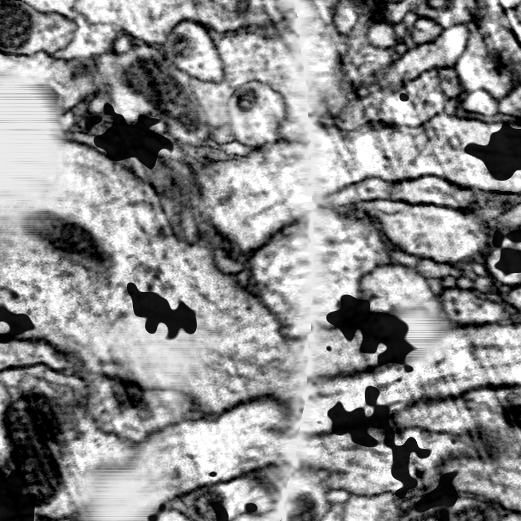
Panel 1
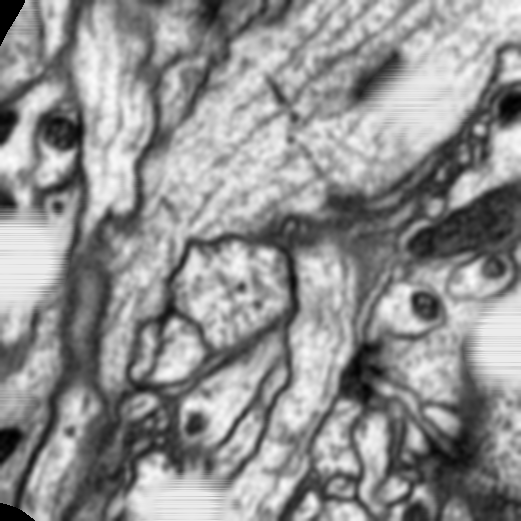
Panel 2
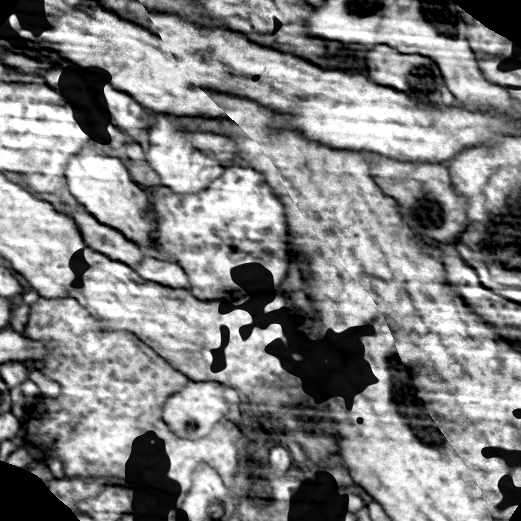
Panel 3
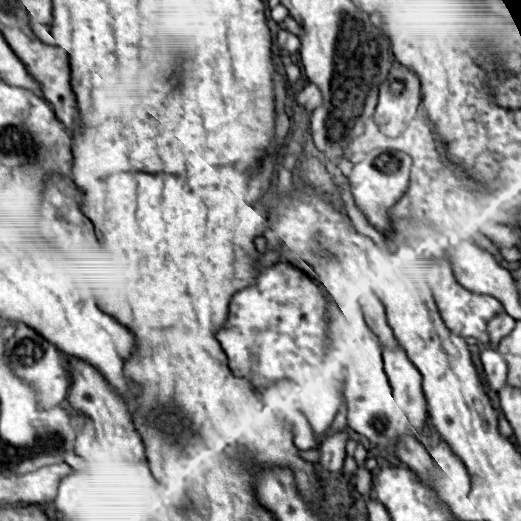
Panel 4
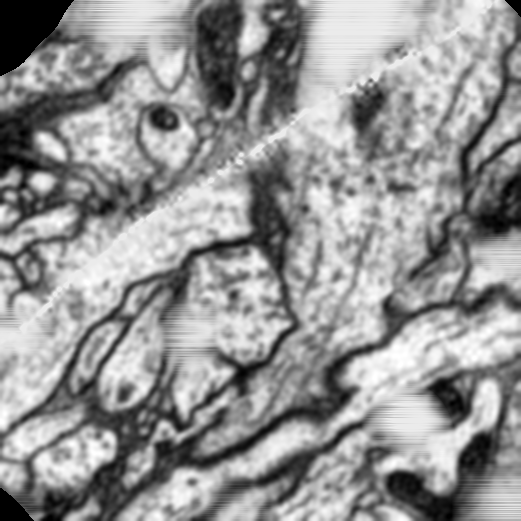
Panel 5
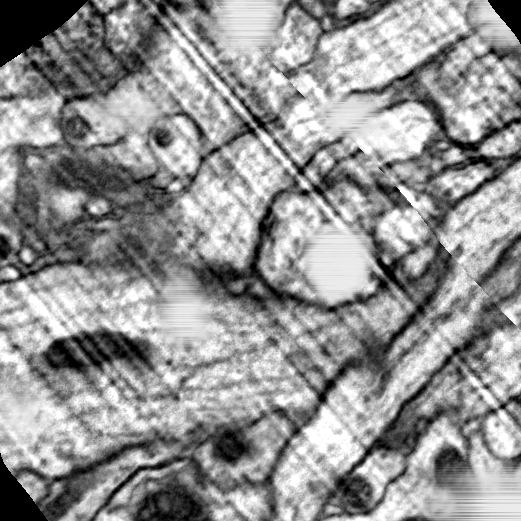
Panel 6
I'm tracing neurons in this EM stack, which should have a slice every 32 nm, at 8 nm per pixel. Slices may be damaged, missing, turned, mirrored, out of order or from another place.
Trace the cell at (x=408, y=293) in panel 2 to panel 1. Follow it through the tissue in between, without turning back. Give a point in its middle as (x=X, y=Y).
(x=255, y=111)

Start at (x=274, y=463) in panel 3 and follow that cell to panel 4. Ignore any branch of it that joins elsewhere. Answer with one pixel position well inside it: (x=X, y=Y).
(x=310, y=98)

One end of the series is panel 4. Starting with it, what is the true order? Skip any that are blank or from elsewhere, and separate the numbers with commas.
4, 2, 5, 1, 6, 3

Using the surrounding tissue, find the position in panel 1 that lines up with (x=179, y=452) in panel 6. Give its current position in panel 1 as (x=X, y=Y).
(x=84, y=371)

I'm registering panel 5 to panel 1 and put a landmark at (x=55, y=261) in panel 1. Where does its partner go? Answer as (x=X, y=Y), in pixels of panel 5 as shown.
(x=397, y=104)

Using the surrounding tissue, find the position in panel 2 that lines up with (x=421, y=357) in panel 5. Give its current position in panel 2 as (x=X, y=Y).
(x=113, y=139)

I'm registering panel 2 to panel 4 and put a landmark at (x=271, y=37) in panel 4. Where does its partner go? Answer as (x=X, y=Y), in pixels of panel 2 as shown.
(x=456, y=138)

